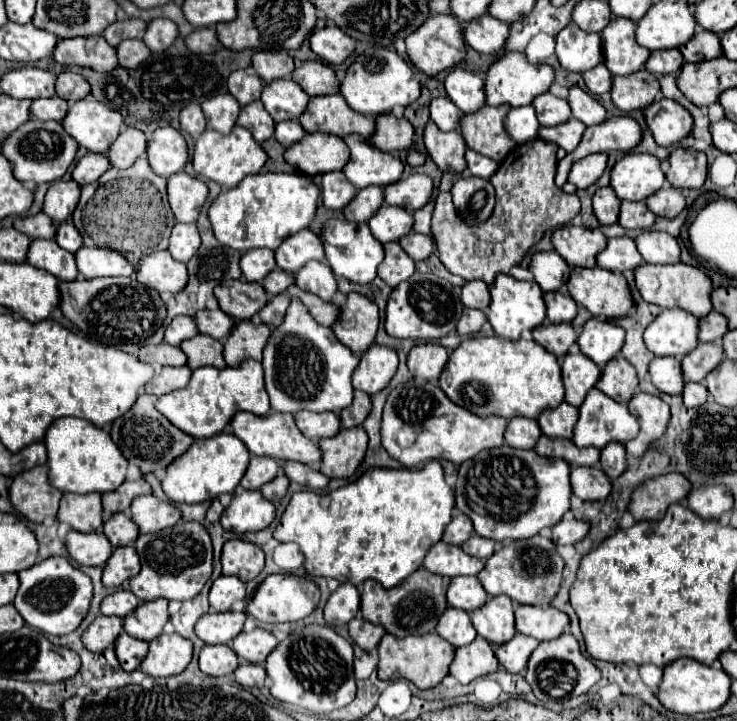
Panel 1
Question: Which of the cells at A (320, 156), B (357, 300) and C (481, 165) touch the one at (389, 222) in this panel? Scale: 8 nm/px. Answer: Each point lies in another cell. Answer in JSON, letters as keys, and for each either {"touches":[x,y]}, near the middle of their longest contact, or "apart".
{"A":"apart","B":"apart","C":"apart"}

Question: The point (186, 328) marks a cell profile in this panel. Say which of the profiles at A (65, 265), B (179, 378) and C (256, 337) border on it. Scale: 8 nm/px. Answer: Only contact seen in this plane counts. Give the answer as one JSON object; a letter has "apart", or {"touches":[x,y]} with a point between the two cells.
{"A":"apart","B":"apart","C":"apart"}

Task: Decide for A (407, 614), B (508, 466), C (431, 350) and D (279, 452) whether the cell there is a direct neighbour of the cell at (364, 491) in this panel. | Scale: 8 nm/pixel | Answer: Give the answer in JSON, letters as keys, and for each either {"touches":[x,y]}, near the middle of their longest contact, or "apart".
{"A":{"touches":[385,586]},"B":{"touches":[454,498]},"C":"apart","D":"apart"}

